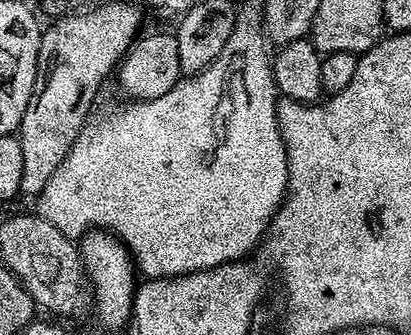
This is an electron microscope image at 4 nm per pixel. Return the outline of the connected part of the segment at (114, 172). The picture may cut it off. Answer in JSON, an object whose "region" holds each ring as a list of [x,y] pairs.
{"region":[[[239,18],[238,24],[234,27],[232,37],[228,37],[228,45],[220,49],[220,57],[212,61],[198,75],[191,75],[183,78],[164,97],[155,99],[140,99],[127,102],[127,107],[118,107],[115,111],[106,111],[102,116],[91,118],[86,126],[76,137],[68,157],[60,161],[60,169],[48,177],[48,185],[36,196],[36,214],[44,217],[60,233],[71,237],[81,237],[88,231],[101,229],[117,235],[123,243],[136,264],[139,272],[143,271],[146,279],[171,279],[174,275],[187,275],[193,271],[203,271],[219,267],[221,263],[237,263],[245,260],[246,255],[255,250],[261,244],[266,230],[274,220],[274,214],[282,206],[286,197],[286,178],[288,177],[288,161],[284,141],[280,137],[278,118],[276,117],[276,105],[280,98],[278,88],[274,85],[274,69],[272,66],[272,55],[266,52],[267,36],[260,26],[257,18]]]}

